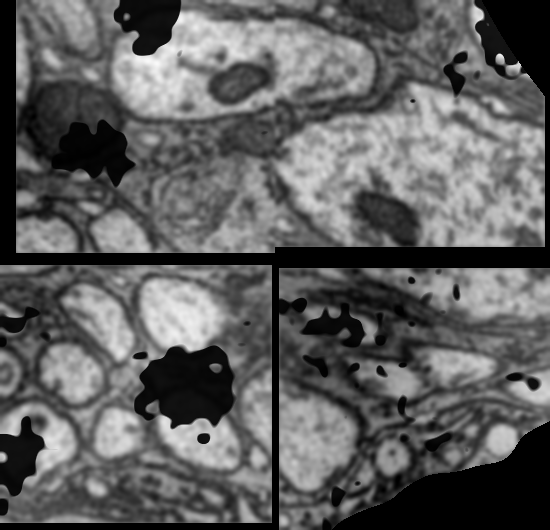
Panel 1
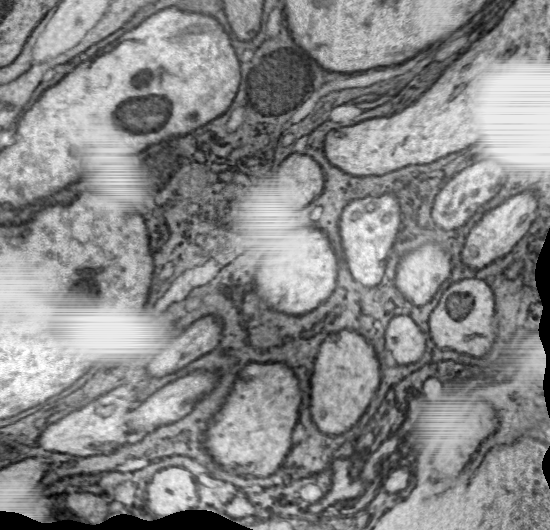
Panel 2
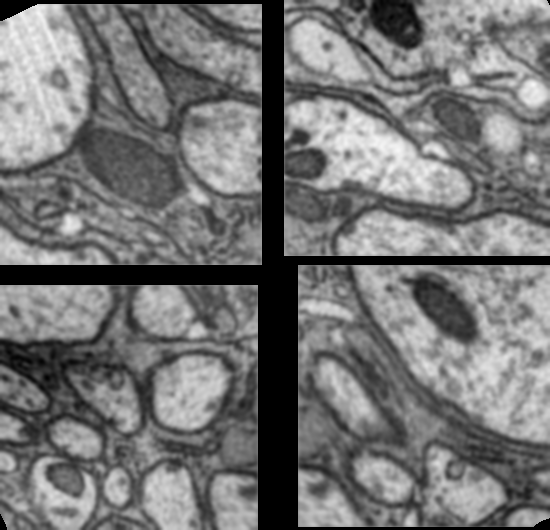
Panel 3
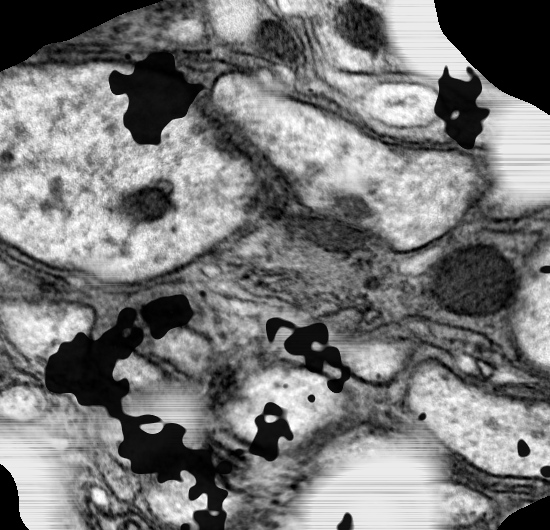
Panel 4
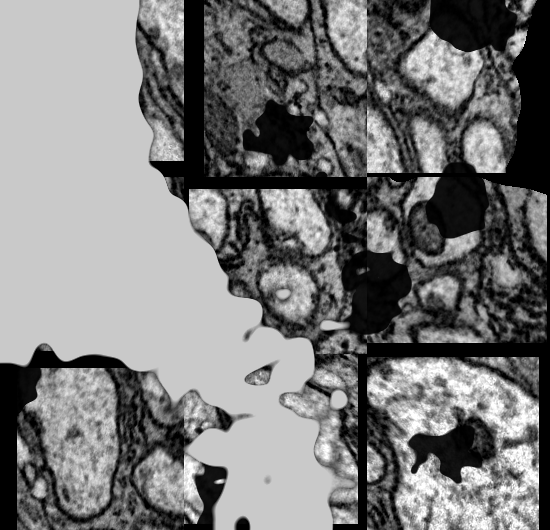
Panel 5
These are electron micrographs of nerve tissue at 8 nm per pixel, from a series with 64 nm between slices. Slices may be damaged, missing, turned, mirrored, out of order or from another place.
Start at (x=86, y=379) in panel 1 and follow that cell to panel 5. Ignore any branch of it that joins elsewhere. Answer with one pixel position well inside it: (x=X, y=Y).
(x=376, y=240)

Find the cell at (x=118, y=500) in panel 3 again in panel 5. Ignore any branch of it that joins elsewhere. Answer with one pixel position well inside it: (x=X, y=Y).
(x=440, y=292)

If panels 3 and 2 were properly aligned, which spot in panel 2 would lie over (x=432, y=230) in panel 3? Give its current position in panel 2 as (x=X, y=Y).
(x=47, y=220)

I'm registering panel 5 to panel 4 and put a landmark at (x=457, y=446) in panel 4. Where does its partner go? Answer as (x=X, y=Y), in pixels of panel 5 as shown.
(x=112, y=433)

